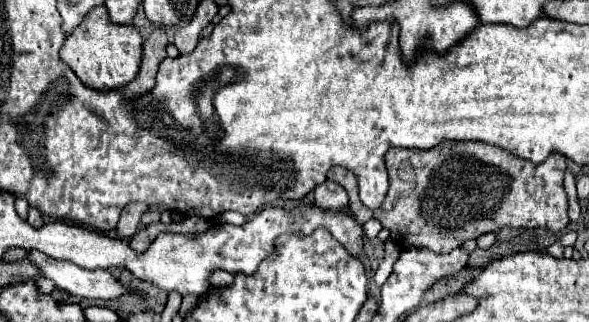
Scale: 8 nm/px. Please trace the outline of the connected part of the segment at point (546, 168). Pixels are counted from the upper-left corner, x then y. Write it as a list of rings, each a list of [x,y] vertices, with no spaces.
[[[445,141],[429,151],[421,149],[389,149],[385,155],[385,165],[389,167],[389,197],[377,211],[369,211],[359,201],[357,181],[351,171],[343,167],[333,167],[327,173],[327,179],[339,183],[349,195],[349,209],[359,223],[369,219],[379,219],[383,227],[389,229],[391,241],[403,247],[425,247],[431,251],[451,253],[467,239],[477,239],[483,233],[499,231],[503,227],[511,229],[547,229],[551,233],[561,233],[569,225],[567,217],[567,195],[563,191],[563,177],[567,171],[567,157],[551,153],[541,165],[535,165],[527,159],[515,157],[513,153],[485,145],[477,141]]]

